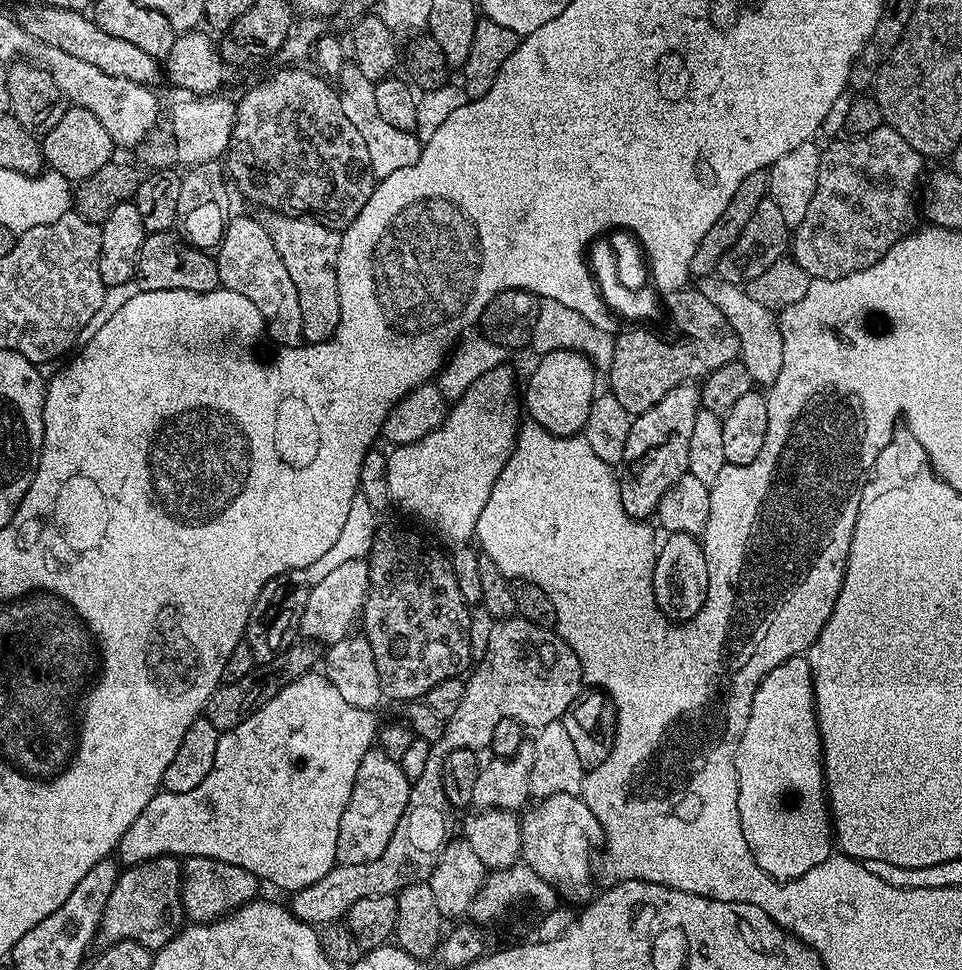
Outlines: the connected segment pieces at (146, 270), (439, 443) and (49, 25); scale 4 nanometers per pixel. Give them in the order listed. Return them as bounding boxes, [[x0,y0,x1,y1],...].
[[135,231,220,292],[386,366,522,546],[14,3,161,86]]

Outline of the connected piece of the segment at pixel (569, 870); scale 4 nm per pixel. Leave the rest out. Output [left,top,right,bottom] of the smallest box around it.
[519,794,604,897]

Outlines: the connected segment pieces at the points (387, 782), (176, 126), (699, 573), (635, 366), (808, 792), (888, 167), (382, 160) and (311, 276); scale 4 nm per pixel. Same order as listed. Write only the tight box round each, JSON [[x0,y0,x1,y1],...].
[[336,746,412,863],[139,94,236,166],[652,532,708,622],[606,286,740,414],[736,655,834,882],[790,126,926,281],[338,66,422,178],[262,210,340,344]]

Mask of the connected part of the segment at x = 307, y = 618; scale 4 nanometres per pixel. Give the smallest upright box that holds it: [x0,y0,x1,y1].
[300,559,368,646]

